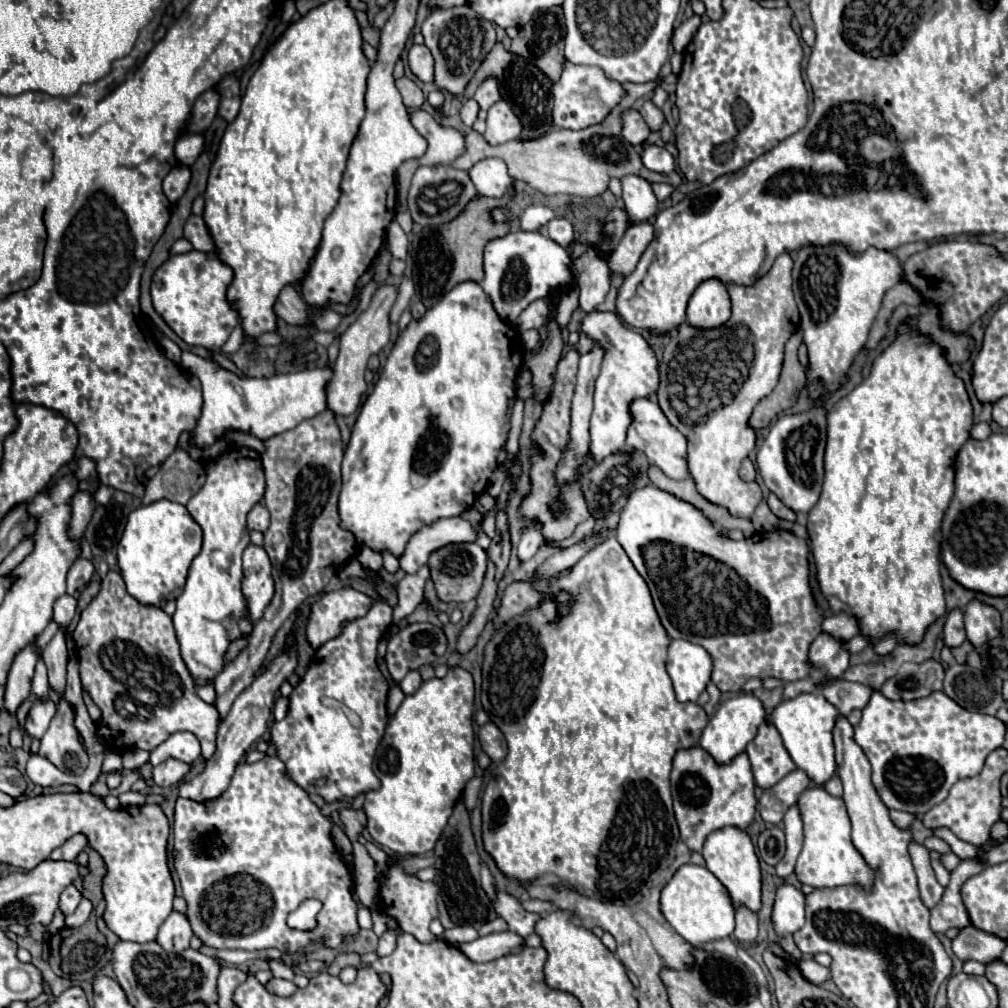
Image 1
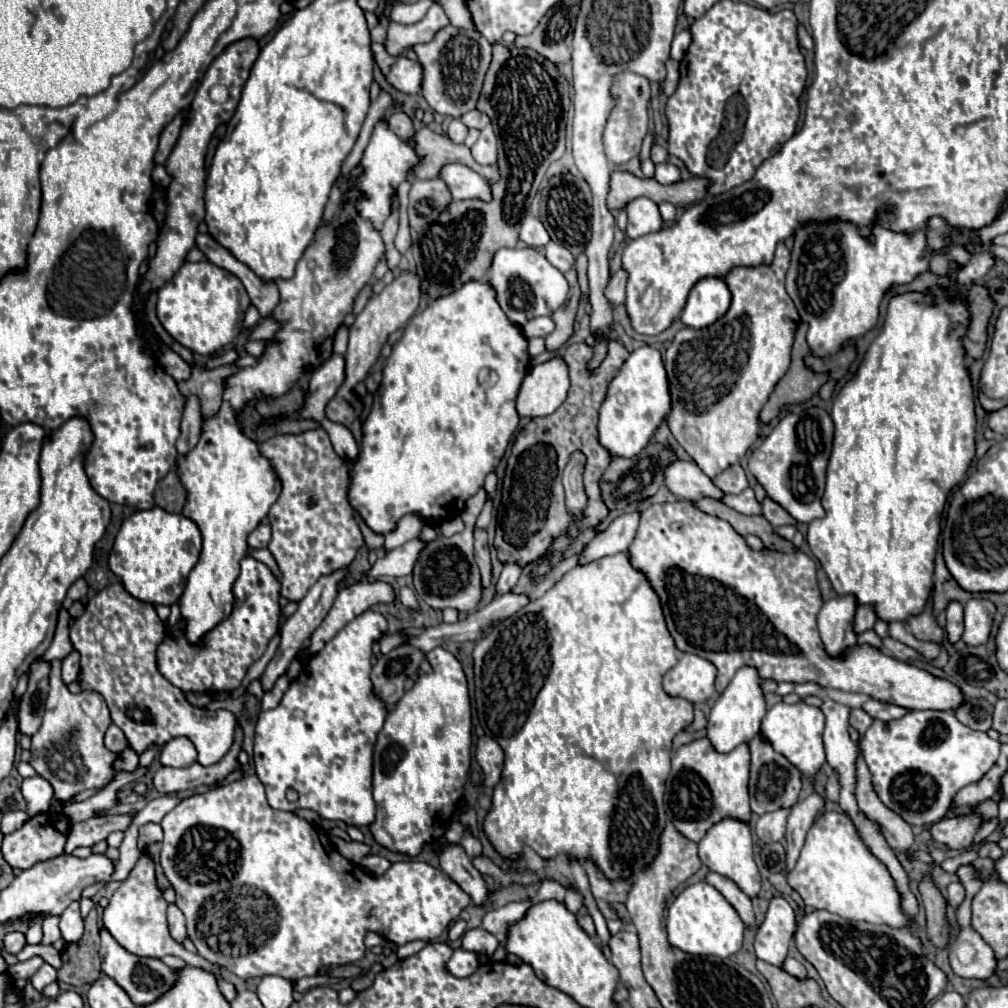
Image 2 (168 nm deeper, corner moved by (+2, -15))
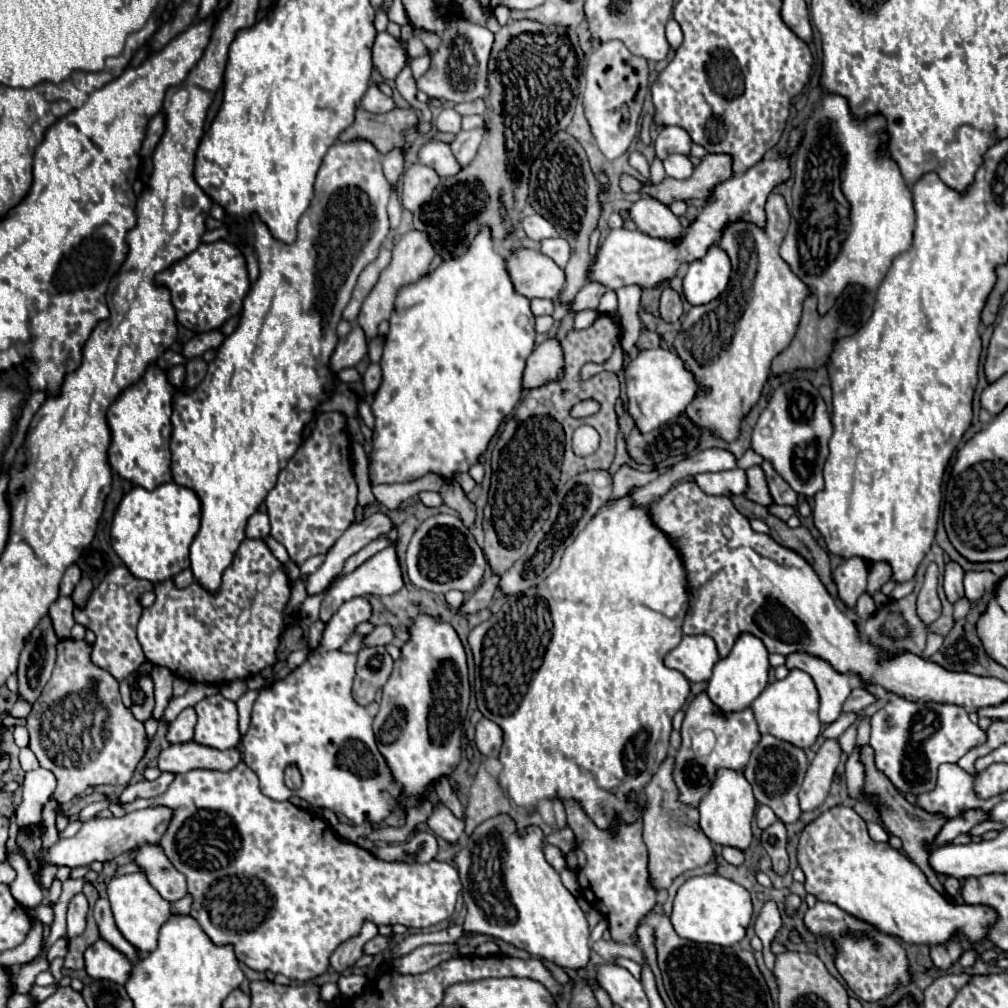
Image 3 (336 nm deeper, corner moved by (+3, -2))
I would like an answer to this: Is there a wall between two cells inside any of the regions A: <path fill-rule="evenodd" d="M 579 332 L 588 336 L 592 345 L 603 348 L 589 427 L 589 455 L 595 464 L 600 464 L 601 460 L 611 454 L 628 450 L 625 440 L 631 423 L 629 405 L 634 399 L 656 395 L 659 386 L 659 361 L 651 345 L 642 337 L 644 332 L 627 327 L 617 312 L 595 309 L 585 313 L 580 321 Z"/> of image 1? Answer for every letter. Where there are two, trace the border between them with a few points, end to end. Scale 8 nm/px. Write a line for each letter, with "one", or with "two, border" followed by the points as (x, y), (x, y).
A: one

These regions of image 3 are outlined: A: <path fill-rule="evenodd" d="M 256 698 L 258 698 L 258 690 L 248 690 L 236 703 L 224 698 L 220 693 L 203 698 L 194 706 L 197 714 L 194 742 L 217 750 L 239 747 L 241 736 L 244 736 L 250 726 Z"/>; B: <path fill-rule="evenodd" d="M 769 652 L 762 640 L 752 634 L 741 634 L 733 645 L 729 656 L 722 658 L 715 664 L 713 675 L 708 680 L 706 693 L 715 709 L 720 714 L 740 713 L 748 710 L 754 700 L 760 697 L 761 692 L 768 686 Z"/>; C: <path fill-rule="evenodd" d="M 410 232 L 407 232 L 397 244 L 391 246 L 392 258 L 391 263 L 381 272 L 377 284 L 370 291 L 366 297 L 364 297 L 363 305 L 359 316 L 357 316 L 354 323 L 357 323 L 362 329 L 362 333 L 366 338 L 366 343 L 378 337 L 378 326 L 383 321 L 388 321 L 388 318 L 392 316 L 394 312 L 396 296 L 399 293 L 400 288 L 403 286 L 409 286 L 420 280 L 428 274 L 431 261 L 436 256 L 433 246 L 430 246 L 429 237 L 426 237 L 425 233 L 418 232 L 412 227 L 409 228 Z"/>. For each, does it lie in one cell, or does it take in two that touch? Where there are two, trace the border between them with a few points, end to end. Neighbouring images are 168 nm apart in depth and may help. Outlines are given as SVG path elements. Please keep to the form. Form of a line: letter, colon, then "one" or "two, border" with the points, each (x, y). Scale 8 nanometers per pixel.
A: two, border (236, 703), (237, 728), (241, 735)
B: one
C: one

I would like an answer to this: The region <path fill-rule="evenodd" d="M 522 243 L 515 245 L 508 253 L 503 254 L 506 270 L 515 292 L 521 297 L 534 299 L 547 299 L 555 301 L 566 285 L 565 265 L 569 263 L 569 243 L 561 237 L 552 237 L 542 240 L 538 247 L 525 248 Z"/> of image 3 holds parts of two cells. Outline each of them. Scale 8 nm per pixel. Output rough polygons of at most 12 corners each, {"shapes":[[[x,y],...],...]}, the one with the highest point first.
{"shapes":[[[561,237],[538,243],[541,252],[565,269],[569,263],[569,243]],[[522,243],[503,254],[515,292],[555,301],[564,268]]]}

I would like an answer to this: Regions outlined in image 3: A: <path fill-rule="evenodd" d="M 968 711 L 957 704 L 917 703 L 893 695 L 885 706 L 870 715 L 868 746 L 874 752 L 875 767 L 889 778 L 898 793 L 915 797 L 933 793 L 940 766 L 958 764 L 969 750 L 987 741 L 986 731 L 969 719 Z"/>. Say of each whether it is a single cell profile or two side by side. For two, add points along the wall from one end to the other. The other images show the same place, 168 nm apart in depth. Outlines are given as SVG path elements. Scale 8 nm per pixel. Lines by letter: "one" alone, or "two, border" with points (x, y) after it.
A: one

